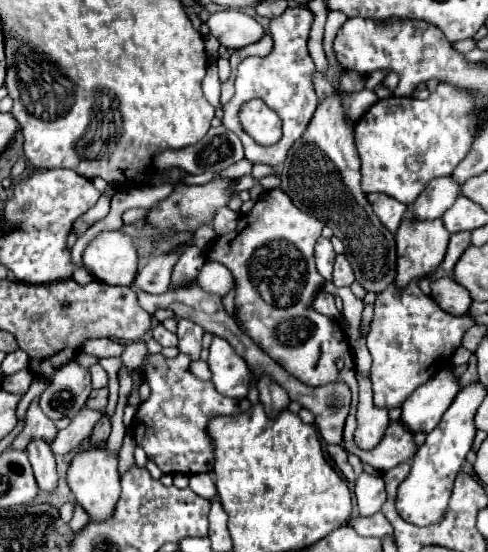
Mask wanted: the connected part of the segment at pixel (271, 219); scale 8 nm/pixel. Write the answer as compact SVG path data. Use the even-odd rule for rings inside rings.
M274 188L260 196L252 212L238 221L234 232L216 237L214 246L206 252L206 260L220 262L232 272L236 278L234 318L238 320L238 326L288 374L306 386L326 386L330 382L346 382L350 386L352 404L344 428L344 448L354 452L362 462L386 472L402 462L408 462L418 448L412 434L396 420L390 420L378 448L360 450L354 444L358 382L354 376L352 352L342 326L338 326L336 320L312 310L312 300L324 286L324 278L318 274L314 264L314 244L320 238L322 228L324 224L320 220L298 210L280 188ZM338 358L344 360L342 370L334 366Z

